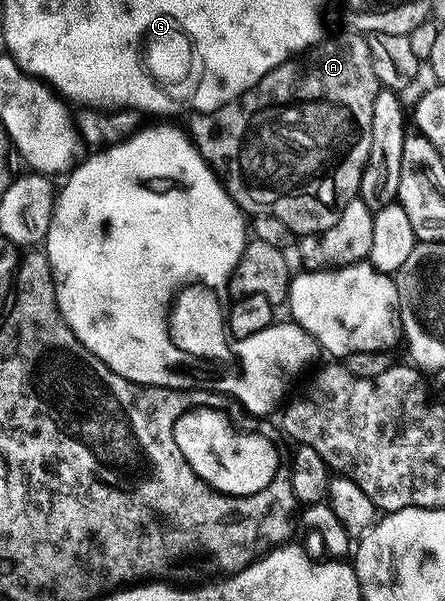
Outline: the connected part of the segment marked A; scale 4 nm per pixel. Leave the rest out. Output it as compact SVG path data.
M340 31L337 37L325 36L312 48L274 67L274 71L258 79L258 83L254 83L250 91L238 95L238 99L230 99L230 103L209 113L193 112L189 116L192 118L189 119L188 125L186 124L186 129L196 145L196 150L206 158L216 176L223 183L224 190L230 194L234 203L239 209L244 210L245 214L274 215L274 219L282 219L282 223L286 223L286 227L290 227L294 235L300 235L300 233L319 235L325 233L330 227L334 227L334 223L338 223L338 215L342 215L346 203L357 200L362 171L370 155L370 119L374 119L374 99L381 88L380 80L374 75L374 62L370 60L368 37L363 33Z

